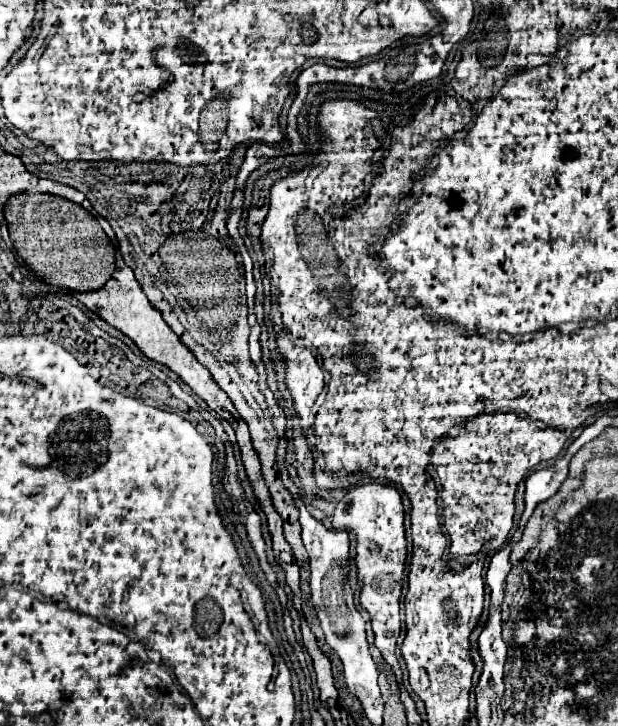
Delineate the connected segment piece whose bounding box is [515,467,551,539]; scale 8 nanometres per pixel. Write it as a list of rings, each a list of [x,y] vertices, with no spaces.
[[[551,467],[533,471],[533,473],[527,477],[525,485],[527,485],[527,489],[525,489],[525,511],[523,511],[519,529],[517,529],[517,533],[515,533],[515,539],[519,539],[519,533],[521,533],[521,529],[525,527],[525,523],[529,521],[531,513],[535,511],[535,507],[551,497]]]

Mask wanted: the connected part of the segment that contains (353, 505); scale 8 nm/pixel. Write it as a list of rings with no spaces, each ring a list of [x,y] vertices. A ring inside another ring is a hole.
[[[367,483],[349,489],[349,493],[339,501],[333,527],[335,529],[351,529],[357,535],[357,581],[361,587],[359,603],[371,615],[371,625],[375,633],[375,645],[383,653],[383,659],[395,669],[397,679],[401,681],[399,661],[395,657],[397,637],[401,633],[399,621],[399,597],[405,573],[405,559],[407,559],[407,539],[405,539],[405,511],[401,493],[393,485],[381,483]]]

